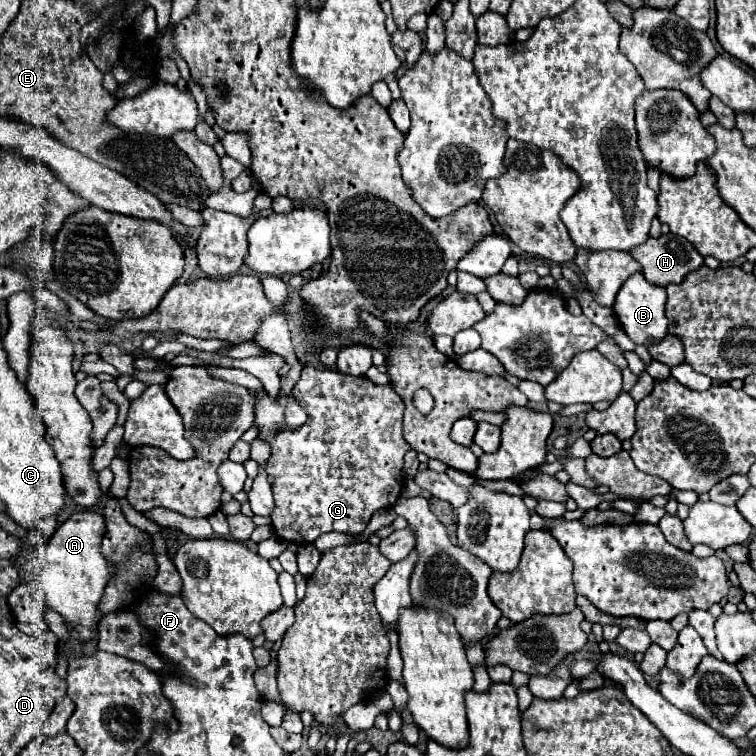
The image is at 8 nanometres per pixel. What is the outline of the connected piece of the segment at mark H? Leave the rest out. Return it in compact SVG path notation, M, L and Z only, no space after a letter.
M671 235L671 239L647 239L643 245L635 247L631 255L643 267L645 279L659 287L681 283L689 271L703 265L703 257L695 247L677 235Z

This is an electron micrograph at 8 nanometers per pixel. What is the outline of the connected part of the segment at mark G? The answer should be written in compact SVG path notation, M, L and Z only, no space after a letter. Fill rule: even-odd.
M305 367L303 373L301 373L301 379L299 383L295 385L293 389L293 397L299 401L301 407L305 407L309 419L307 423L297 429L297 431L281 431L277 433L277 429L283 425L285 421L285 403L287 403L287 397L283 393L279 393L279 399L273 401L267 393L255 393L251 391L251 395L255 397L255 425L261 429L259 431L259 437L263 437L267 443L271 443L273 447L273 455L271 455L271 461L267 463L267 473L275 479L273 483L273 499L275 499L275 507L271 511L271 519L273 519L273 529L275 533L283 539L283 541L291 541L291 543L313 543L319 535L323 533L331 533L331 531L337 531L337 533L349 533L349 535L359 535L365 531L365 527L369 525L371 517L375 511L379 509L387 509L387 507L393 507L401 495L401 489L403 489L403 457L405 453L411 449L409 443L403 439L403 401L399 399L399 395L391 389L391 385L375 385L373 381L369 381L367 377L351 377L351 375L343 375L339 371L319 371L315 367Z

